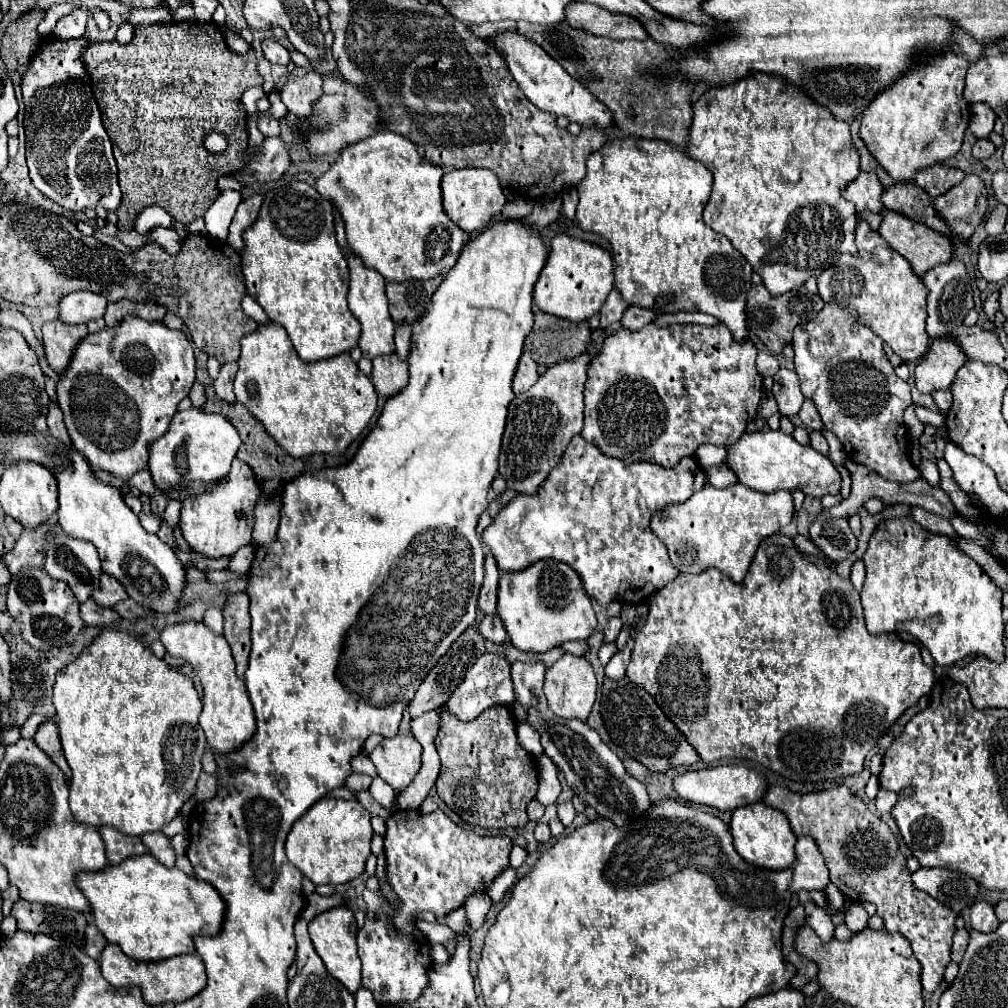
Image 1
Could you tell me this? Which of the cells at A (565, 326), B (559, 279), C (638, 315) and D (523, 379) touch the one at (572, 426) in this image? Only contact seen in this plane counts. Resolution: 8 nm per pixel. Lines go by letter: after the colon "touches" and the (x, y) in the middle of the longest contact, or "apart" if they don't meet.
A: touches (575, 357)
B: touches (605, 301)
C: touches (623, 312)
D: touches (528, 388)

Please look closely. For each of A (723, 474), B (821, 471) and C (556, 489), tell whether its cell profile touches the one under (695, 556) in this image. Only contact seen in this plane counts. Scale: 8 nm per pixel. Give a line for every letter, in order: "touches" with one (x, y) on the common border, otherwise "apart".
A: touches (722, 488)
B: touches (763, 491)
C: touches (660, 540)

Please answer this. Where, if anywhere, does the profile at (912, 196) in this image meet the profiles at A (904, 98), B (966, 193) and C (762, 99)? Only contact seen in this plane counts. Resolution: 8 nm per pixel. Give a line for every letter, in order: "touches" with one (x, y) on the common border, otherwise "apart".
A: touches (904, 182)
B: touches (940, 218)
C: touches (881, 201)

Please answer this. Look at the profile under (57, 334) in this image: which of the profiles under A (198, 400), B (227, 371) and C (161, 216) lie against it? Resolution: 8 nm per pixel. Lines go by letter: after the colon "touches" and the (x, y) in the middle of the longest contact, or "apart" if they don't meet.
A: apart
B: apart
C: apart

